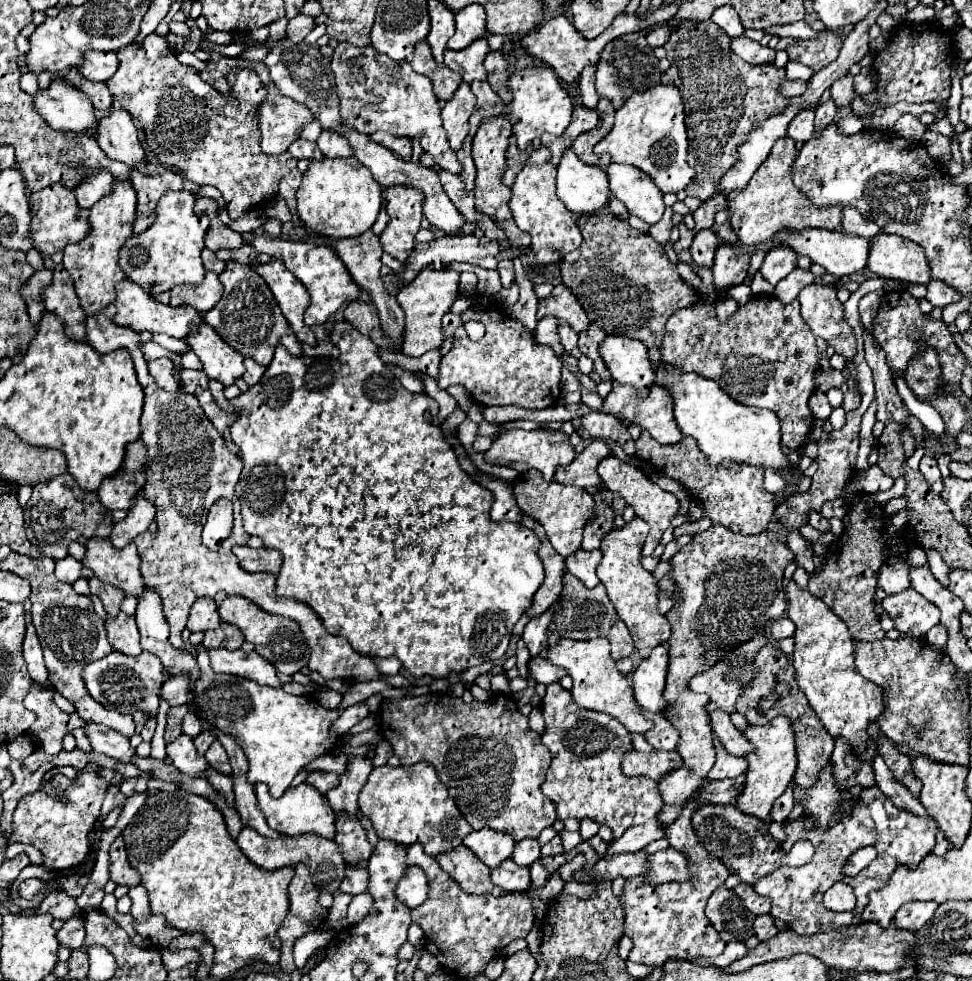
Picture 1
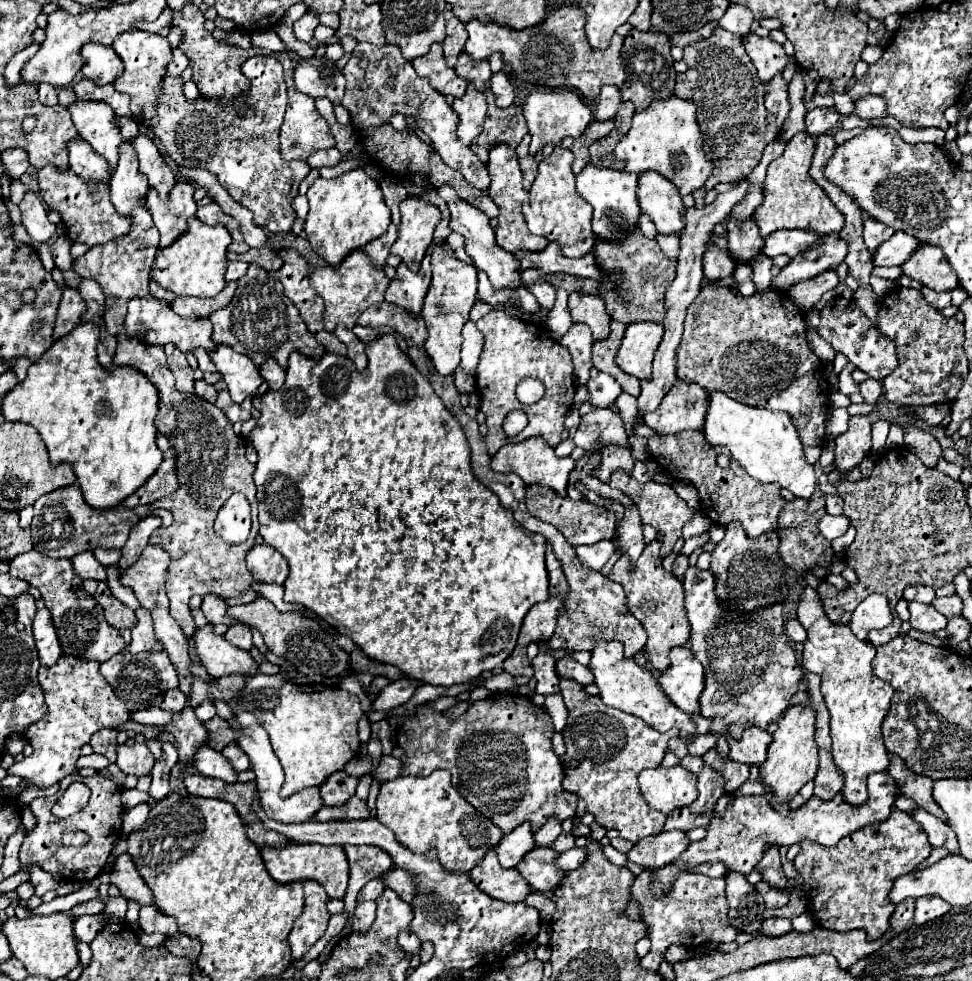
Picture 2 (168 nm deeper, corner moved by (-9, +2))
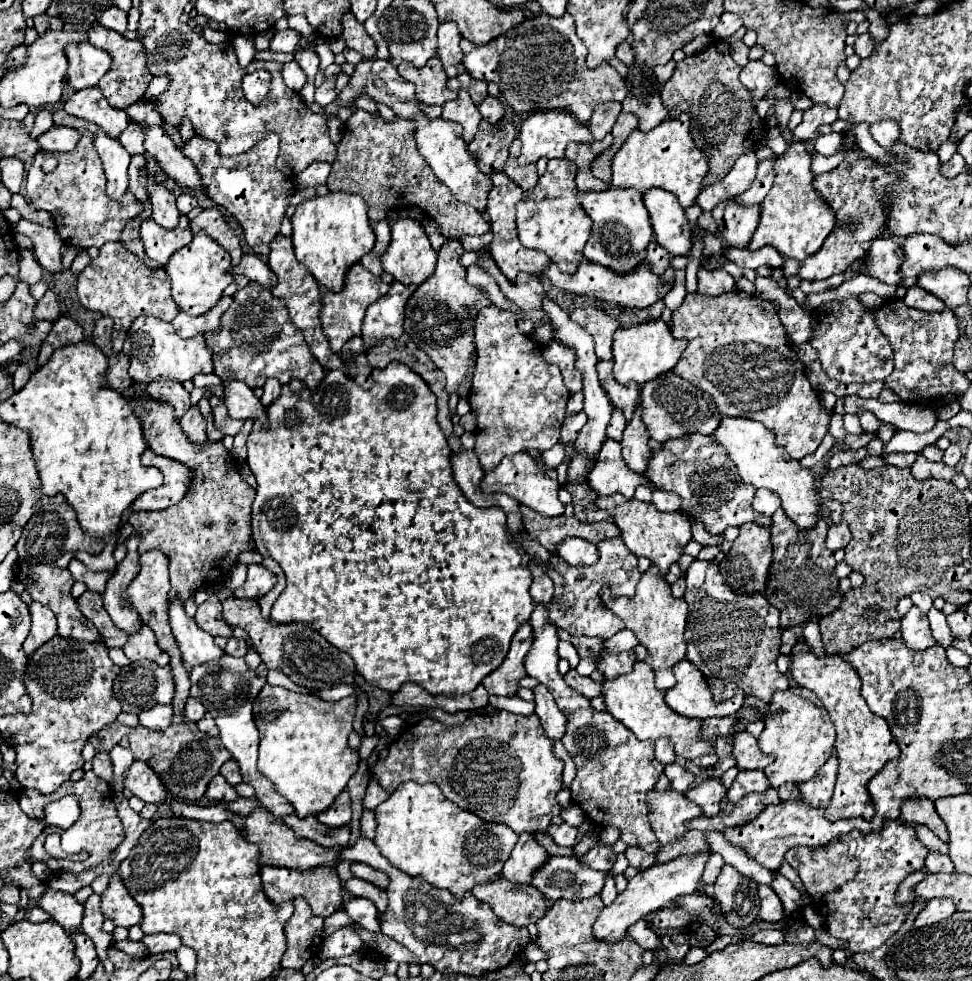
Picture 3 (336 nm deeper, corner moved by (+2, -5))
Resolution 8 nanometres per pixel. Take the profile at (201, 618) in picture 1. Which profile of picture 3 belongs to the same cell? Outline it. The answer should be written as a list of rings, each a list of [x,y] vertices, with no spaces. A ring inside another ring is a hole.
[[[217,590],[197,608],[195,622],[197,622],[199,628],[203,628],[205,632],[209,632],[209,634],[213,634],[213,636],[231,638],[231,626],[225,624],[225,620],[223,620],[221,602],[219,602],[219,598],[217,598]]]

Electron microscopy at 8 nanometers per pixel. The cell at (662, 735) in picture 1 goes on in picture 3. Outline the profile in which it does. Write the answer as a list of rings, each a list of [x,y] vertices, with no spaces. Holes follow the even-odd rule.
[[[659,738],[655,742],[655,758],[661,764],[673,764],[675,762],[675,746],[669,738]]]

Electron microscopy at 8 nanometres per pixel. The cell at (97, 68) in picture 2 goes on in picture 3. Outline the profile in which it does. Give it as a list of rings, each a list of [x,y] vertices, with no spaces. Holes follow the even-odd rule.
[[[75,42],[65,48],[65,56],[69,60],[69,70],[67,70],[67,84],[73,90],[97,86],[99,78],[109,70],[111,66],[111,56],[95,48],[89,42]]]

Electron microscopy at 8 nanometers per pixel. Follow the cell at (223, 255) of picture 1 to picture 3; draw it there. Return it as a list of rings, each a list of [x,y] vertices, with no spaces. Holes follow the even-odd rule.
[[[243,254],[241,262],[233,266],[233,274],[243,274],[253,282],[259,282],[265,288],[273,288],[277,284],[277,276],[257,254]]]

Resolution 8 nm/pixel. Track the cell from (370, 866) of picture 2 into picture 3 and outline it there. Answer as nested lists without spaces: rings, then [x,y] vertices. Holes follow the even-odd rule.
[[[359,862],[351,864],[351,872],[353,872],[355,878],[367,880],[367,882],[375,884],[375,886],[381,888],[381,890],[387,890],[387,886],[389,886],[389,876],[385,876],[385,872],[379,872],[379,870],[369,868],[369,866],[365,866],[365,864],[359,864]]]

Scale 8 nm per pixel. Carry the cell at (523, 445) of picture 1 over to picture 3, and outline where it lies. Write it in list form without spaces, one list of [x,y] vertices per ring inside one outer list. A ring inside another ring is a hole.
[[[519,452],[509,458],[505,456],[505,460],[501,460],[501,464],[497,468],[493,468],[493,472],[485,474],[485,478],[481,480],[481,490],[487,494],[505,492],[505,494],[513,496],[515,500],[519,500],[521,504],[533,508],[535,512],[541,512],[543,516],[561,516],[565,512],[565,504],[561,504],[557,498],[559,482],[549,480],[527,452]]]

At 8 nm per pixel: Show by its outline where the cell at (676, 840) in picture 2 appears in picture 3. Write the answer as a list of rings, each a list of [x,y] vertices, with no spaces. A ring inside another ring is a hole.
[[[691,830],[683,836],[681,842],[673,842],[669,844],[669,848],[661,848],[657,852],[657,862],[665,864],[681,854],[703,854],[703,852],[709,852],[709,842],[707,842],[705,832]]]

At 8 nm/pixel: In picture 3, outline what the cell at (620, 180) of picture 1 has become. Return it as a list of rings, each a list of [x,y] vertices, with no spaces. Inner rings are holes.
[[[645,192],[645,206],[651,216],[657,242],[673,256],[685,256],[691,250],[691,226],[679,200],[671,192]]]

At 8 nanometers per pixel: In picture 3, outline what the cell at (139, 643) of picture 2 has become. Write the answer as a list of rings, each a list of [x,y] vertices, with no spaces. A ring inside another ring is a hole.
[[[143,626],[143,630],[139,634],[133,634],[129,636],[127,644],[123,646],[123,652],[125,656],[131,660],[131,662],[137,662],[137,660],[151,660],[151,662],[157,662],[161,666],[167,666],[169,664],[169,654],[165,654],[157,642],[155,642],[155,636],[153,636],[153,630],[149,626]]]

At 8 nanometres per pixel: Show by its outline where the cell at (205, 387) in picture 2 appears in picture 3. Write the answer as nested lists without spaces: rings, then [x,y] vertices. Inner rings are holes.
[[[197,406],[189,408],[189,412],[181,418],[179,424],[181,424],[181,430],[183,430],[183,434],[187,436],[189,442],[193,442],[193,444],[205,444],[205,440],[207,440],[205,420],[203,420],[203,416],[201,416],[201,412],[199,412]]]

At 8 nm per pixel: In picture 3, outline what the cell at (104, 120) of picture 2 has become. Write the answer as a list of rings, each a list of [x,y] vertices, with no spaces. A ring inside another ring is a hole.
[[[85,132],[73,152],[60,154],[57,168],[50,173],[43,172],[41,168],[46,154],[46,151],[36,154],[31,170],[27,172],[25,188],[31,204],[39,210],[47,210],[53,216],[55,230],[59,232],[63,244],[87,250],[91,246],[101,248],[107,242],[117,242],[125,224],[139,216],[145,206],[130,190],[123,194],[121,200],[107,198],[107,178],[101,160],[93,148],[93,134]]]

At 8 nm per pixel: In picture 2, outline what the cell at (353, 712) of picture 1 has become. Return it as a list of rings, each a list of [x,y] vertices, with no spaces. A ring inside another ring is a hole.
[[[406,677],[398,679],[388,687],[384,687],[382,693],[372,701],[372,711],[390,711],[392,707],[406,703],[414,691],[416,691],[416,685],[412,685]]]

